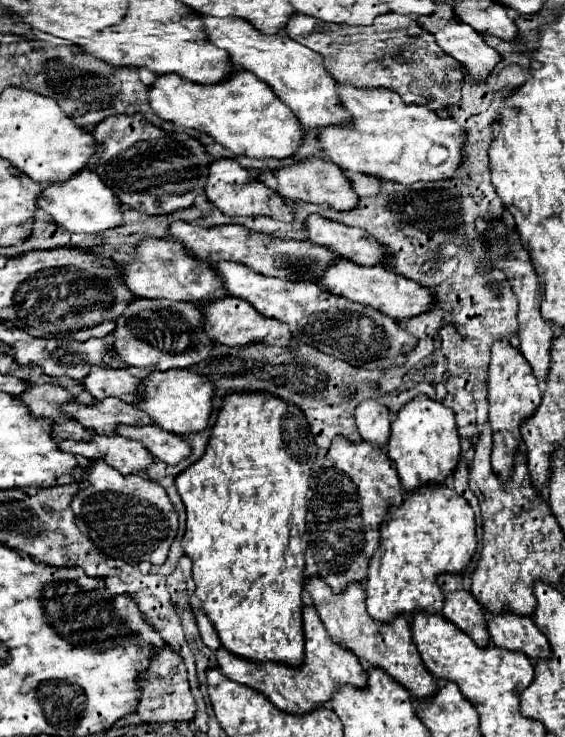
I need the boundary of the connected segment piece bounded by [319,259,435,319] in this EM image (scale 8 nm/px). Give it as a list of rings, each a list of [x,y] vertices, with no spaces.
[[[339,259],[335,261],[325,275],[319,281],[325,289],[329,289],[331,293],[337,293],[341,297],[347,297],[351,301],[369,305],[373,309],[379,309],[381,313],[395,317],[395,319],[411,319],[417,317],[425,311],[431,311],[433,301],[435,301],[435,293],[399,273],[395,273],[393,269],[385,267],[385,265],[373,265],[373,267],[361,267],[349,259]]]

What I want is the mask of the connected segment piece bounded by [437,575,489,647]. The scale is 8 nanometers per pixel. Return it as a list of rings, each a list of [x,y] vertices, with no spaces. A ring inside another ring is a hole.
[[[441,575],[437,579],[443,595],[445,595],[445,607],[443,617],[457,625],[463,633],[467,633],[479,647],[489,645],[489,631],[487,631],[487,619],[481,609],[481,605],[475,601],[475,597],[465,591],[459,575]]]

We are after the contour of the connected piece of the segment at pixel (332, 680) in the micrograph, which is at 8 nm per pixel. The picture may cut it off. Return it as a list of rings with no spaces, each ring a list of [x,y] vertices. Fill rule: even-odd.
[[[305,607],[303,609],[303,629],[305,629],[305,661],[301,667],[287,667],[281,663],[253,663],[241,657],[235,657],[233,653],[229,653],[227,649],[223,649],[219,643],[219,637],[209,621],[209,617],[205,613],[199,613],[197,617],[197,625],[201,631],[201,639],[203,643],[215,653],[217,663],[223,671],[225,677],[229,677],[231,681],[237,681],[241,685],[247,685],[259,693],[263,693],[277,709],[291,713],[291,715],[305,715],[311,713],[313,709],[323,707],[325,703],[331,701],[333,691],[337,691],[343,685],[353,685],[353,687],[367,687],[367,671],[365,667],[359,663],[359,659],[349,653],[343,647],[337,647],[337,643],[331,641],[331,637],[327,637],[327,631],[317,615],[317,611],[313,607]]]

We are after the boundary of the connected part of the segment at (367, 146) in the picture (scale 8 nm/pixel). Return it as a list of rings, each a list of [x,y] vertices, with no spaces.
[[[337,85],[337,93],[343,107],[353,115],[353,123],[319,129],[319,143],[325,159],[333,161],[343,171],[365,173],[401,185],[455,177],[467,137],[467,131],[459,123],[449,117],[439,117],[423,105],[405,103],[397,93],[387,89],[353,89],[353,85]]]

